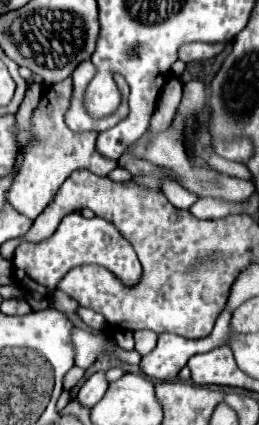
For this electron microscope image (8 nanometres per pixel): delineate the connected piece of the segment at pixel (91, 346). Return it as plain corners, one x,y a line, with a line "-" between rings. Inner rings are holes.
74,330
72,342
76,346
76,366
88,370
100,354
108,354
110,358
116,358
126,364
140,364
140,354
136,350
122,350
118,344
114,344
106,334
94,334
86,330

